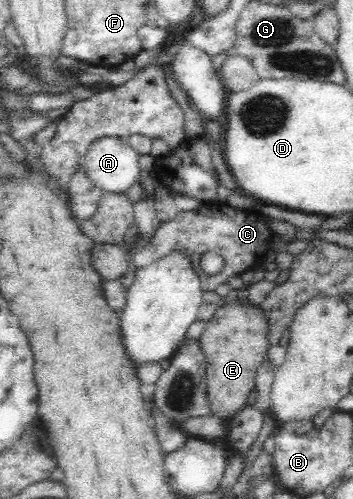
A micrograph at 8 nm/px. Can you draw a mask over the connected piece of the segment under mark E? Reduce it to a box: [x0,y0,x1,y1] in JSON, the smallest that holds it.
[200,303,271,422]

